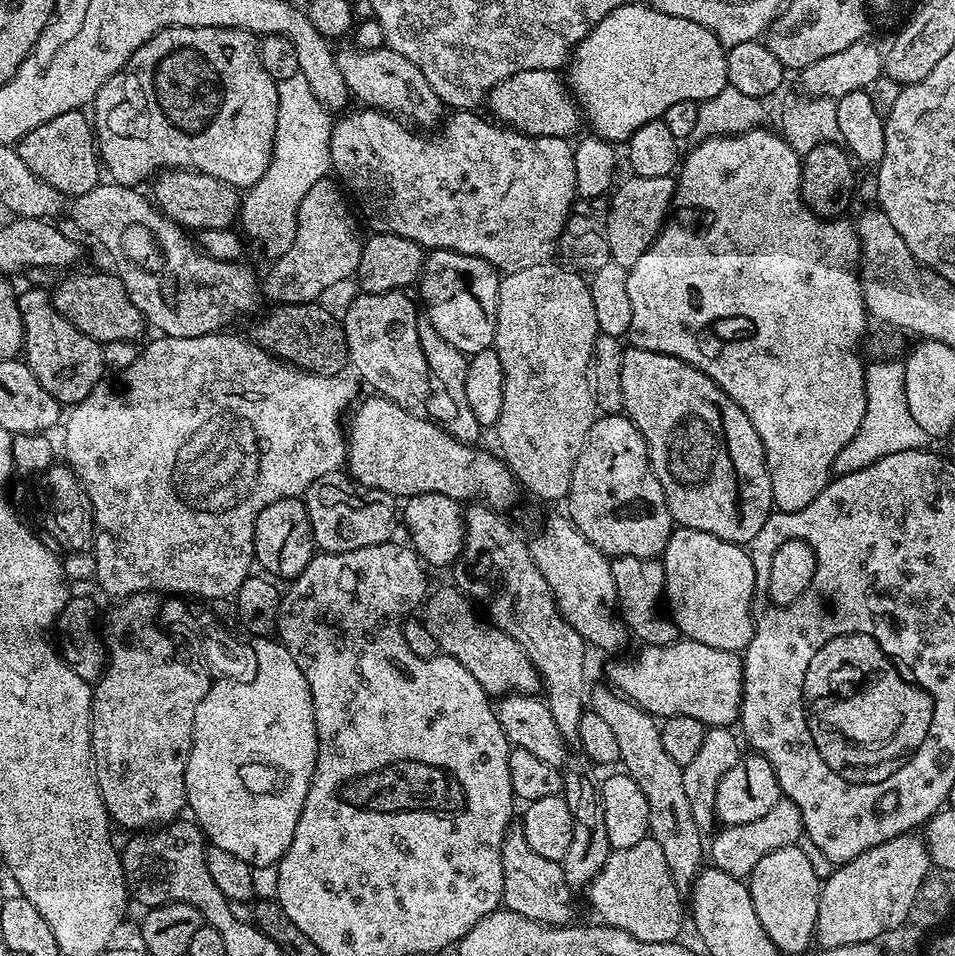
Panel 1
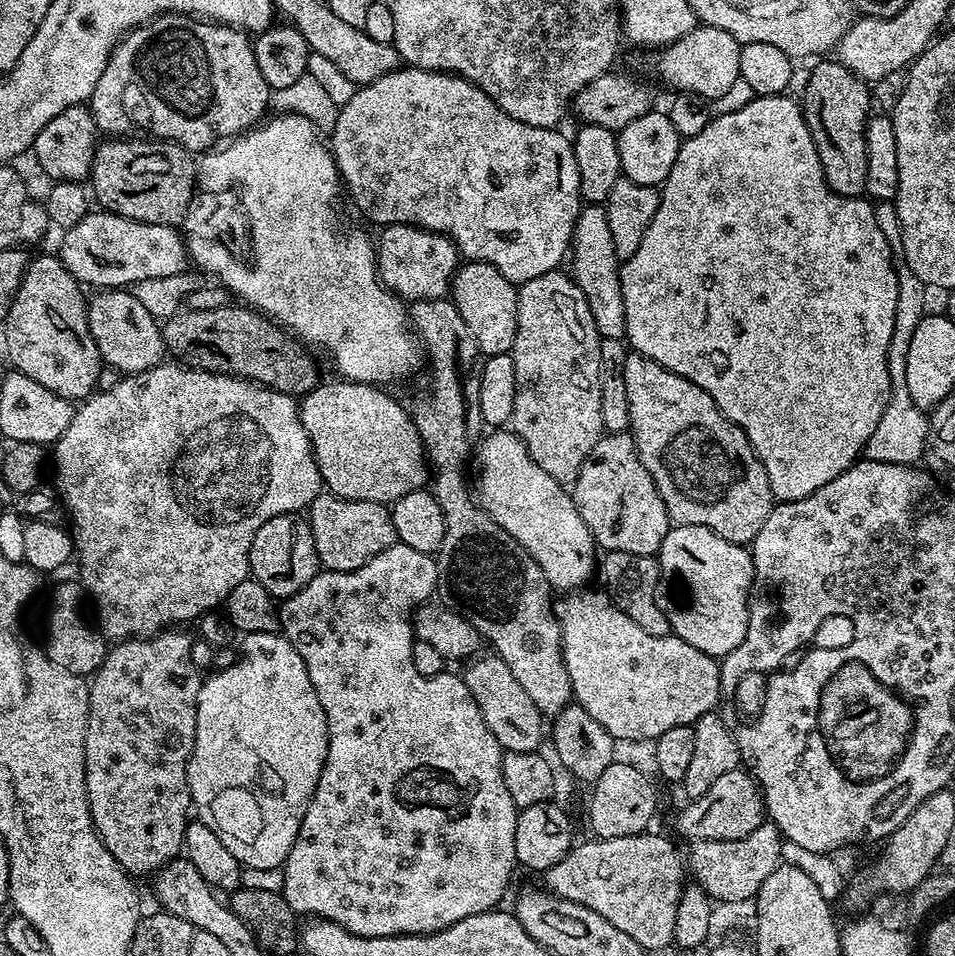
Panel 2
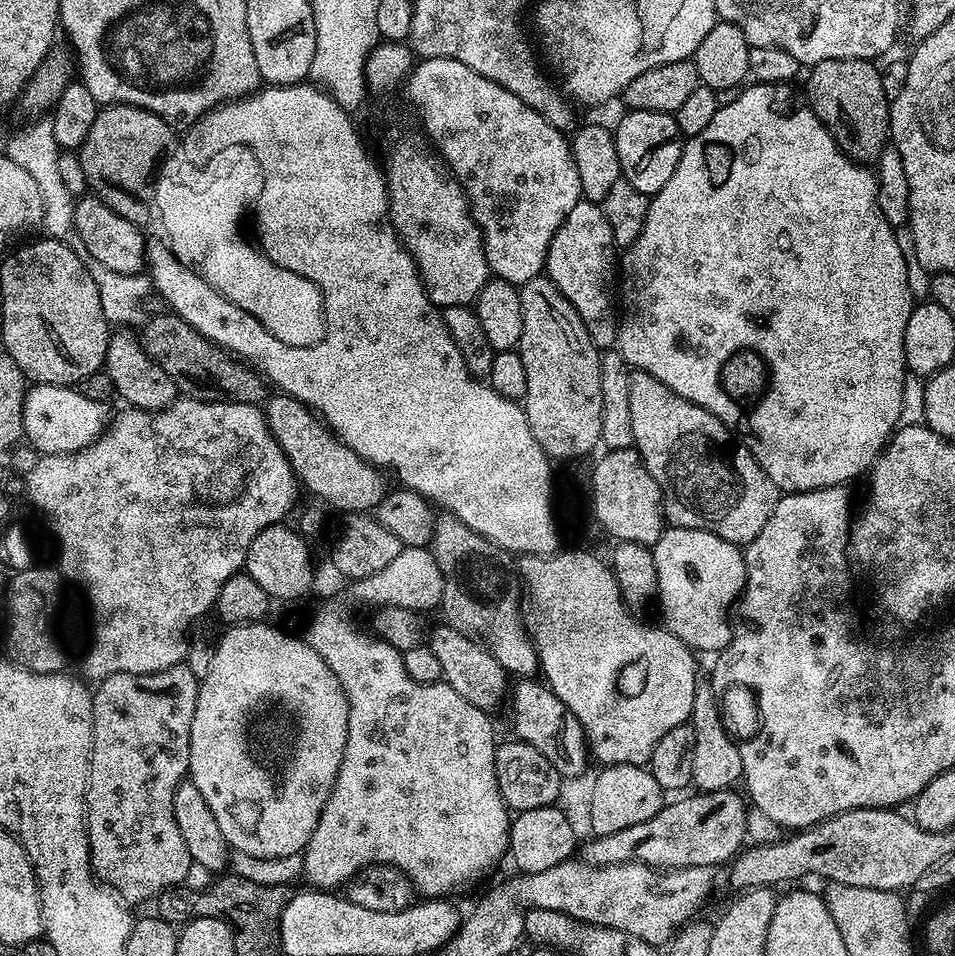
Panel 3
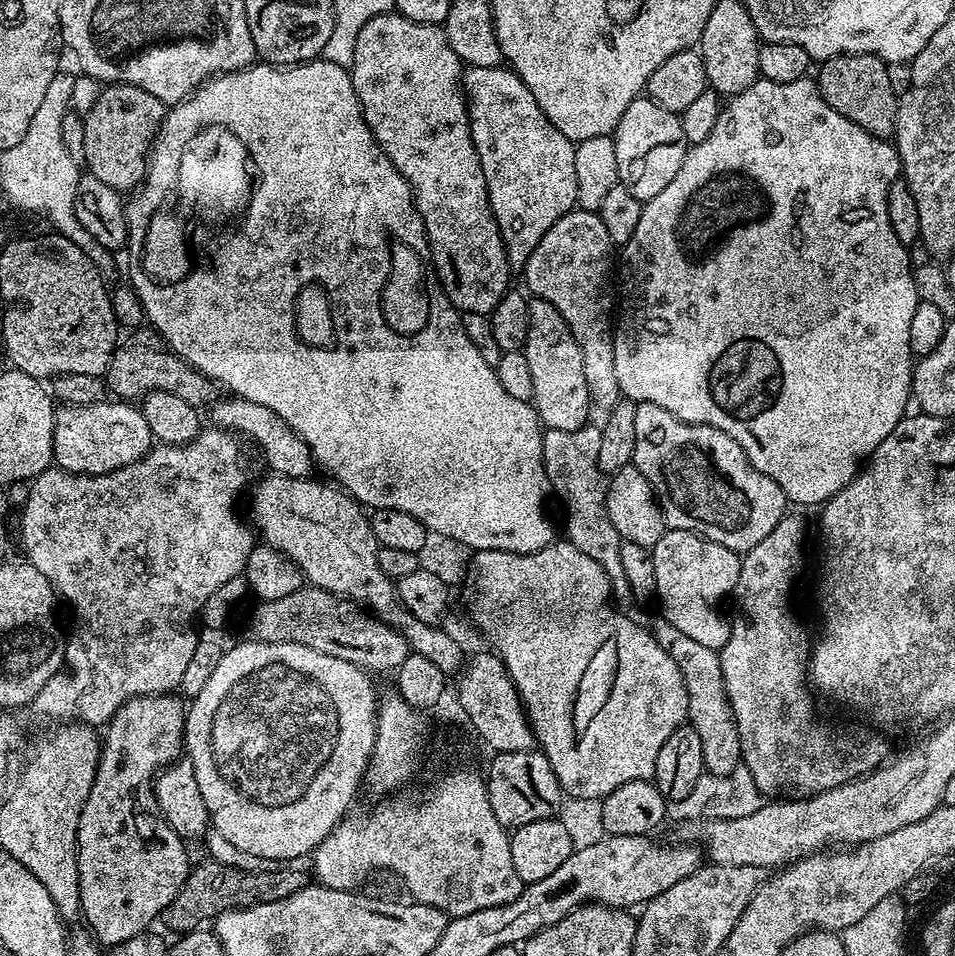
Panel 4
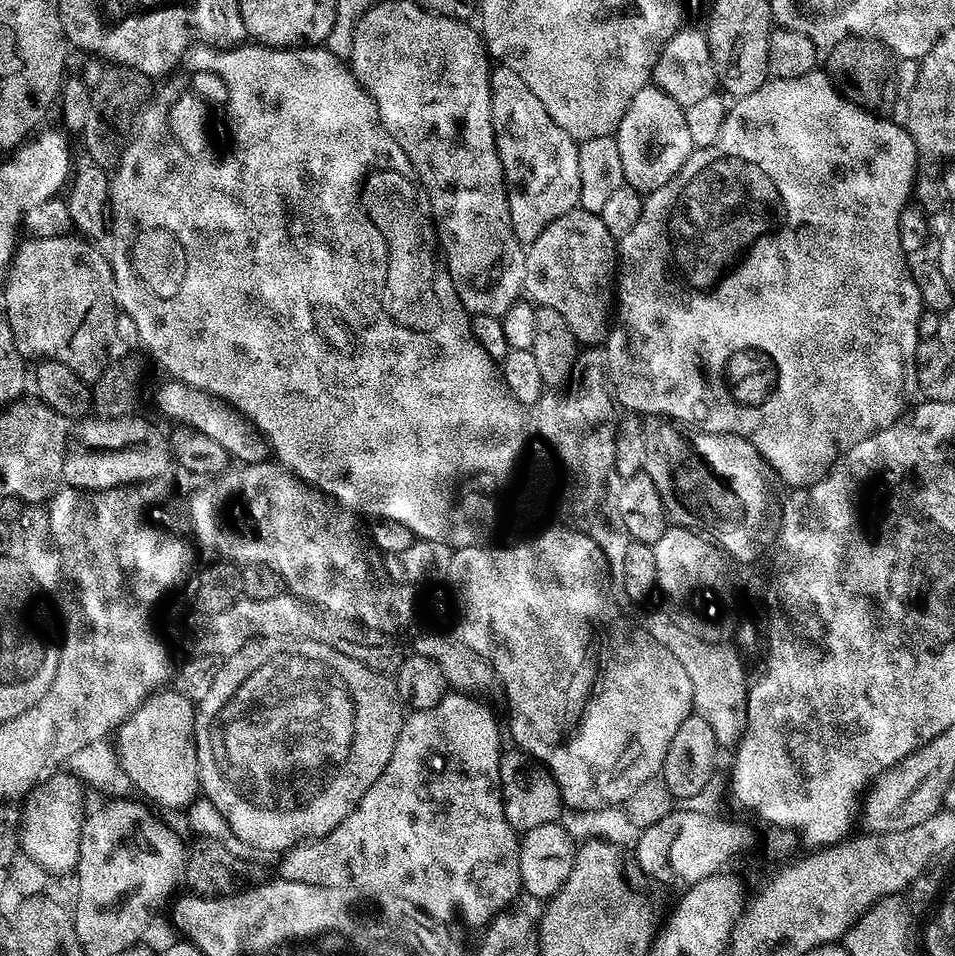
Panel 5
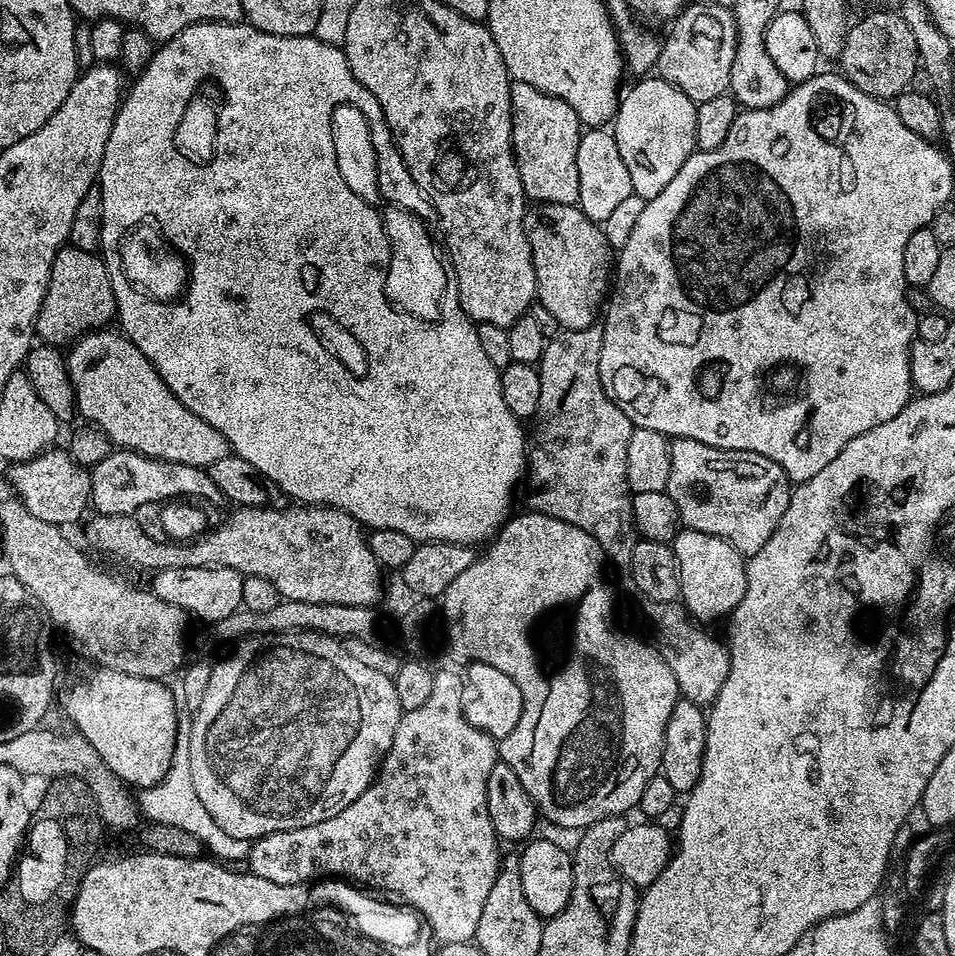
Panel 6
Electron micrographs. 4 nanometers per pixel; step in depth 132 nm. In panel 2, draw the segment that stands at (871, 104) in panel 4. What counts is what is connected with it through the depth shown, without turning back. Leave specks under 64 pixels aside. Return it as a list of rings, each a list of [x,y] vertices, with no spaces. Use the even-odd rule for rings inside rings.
[[[824,58],[816,63],[810,68],[812,72],[802,94],[802,107],[804,121],[822,162],[822,174],[830,190],[843,196],[863,197],[866,186],[866,126],[870,115],[869,85],[839,59]]]

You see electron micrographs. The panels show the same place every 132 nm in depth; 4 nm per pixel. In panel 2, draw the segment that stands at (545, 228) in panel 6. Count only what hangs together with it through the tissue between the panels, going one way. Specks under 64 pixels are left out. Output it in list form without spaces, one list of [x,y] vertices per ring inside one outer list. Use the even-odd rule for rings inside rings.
[[[588,204],[581,207],[576,225],[572,231],[572,247],[570,249],[570,275],[582,290],[586,302],[590,306],[590,314],[594,314],[594,326],[605,340],[624,340],[626,330],[626,306],[622,298],[620,285],[621,261],[614,250],[614,238],[610,238],[608,213],[599,204]]]

